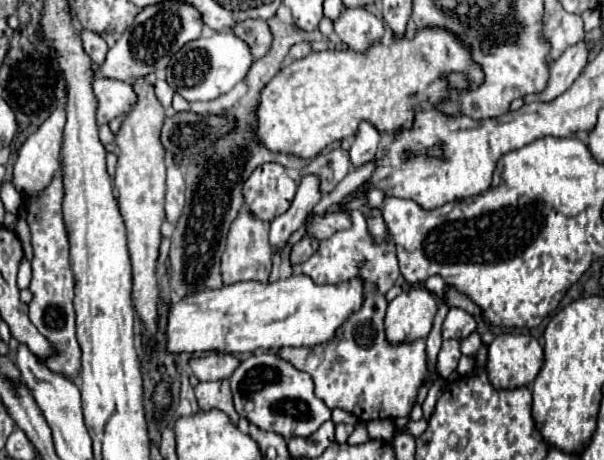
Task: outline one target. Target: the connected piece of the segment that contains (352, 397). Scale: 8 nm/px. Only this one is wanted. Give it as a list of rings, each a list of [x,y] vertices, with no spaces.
[[[365,282],[365,302],[359,312],[339,328],[331,342],[313,348],[283,348],[279,356],[295,368],[309,372],[315,382],[315,394],[329,408],[343,408],[363,422],[379,418],[407,418],[417,402],[419,388],[427,378],[425,340],[391,346],[385,340],[383,318],[387,300],[377,294],[375,284]]]

